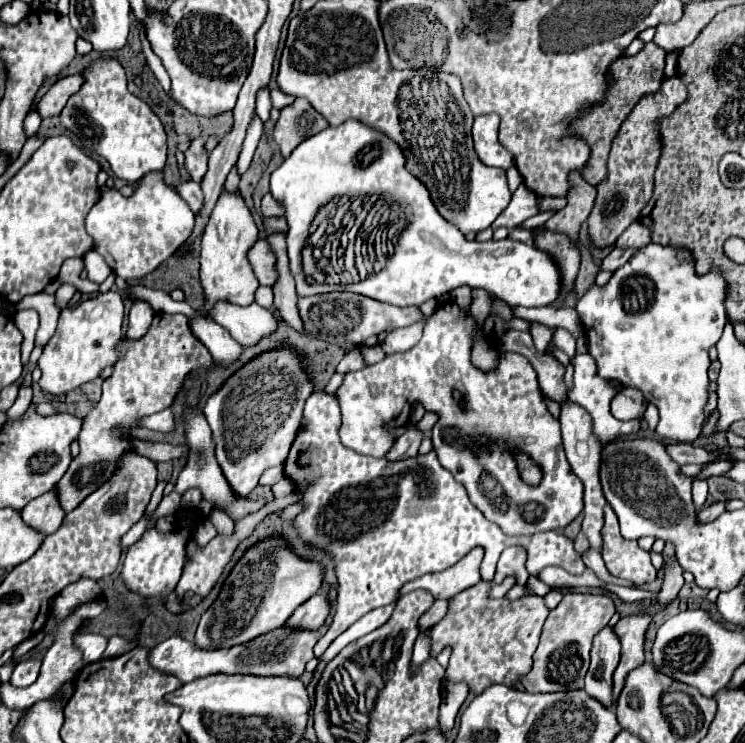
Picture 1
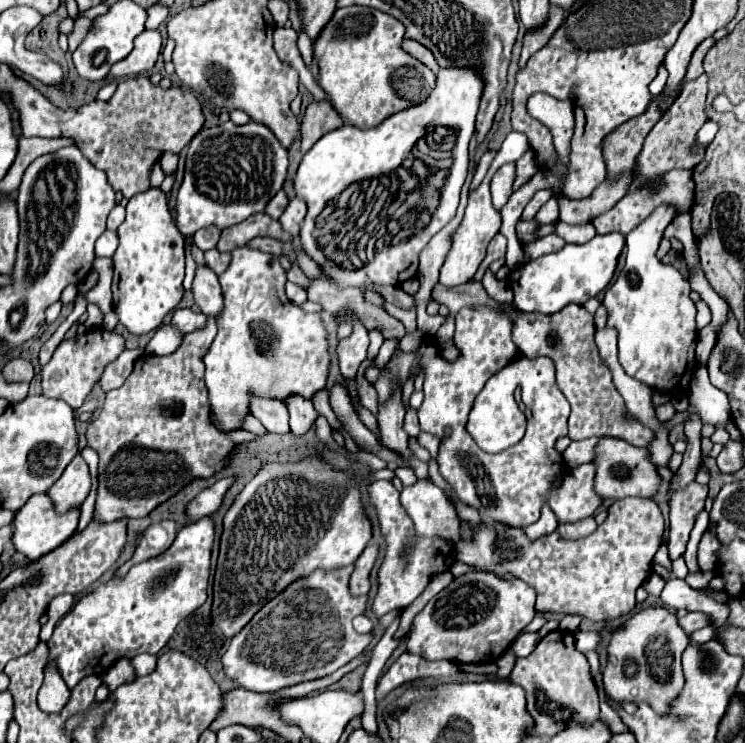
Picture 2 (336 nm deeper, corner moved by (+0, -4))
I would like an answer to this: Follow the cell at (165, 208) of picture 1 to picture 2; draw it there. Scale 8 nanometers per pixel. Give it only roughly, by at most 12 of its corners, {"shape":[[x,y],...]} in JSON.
{"shape":[[196,264],[192,296],[202,314],[222,308],[218,276]]}

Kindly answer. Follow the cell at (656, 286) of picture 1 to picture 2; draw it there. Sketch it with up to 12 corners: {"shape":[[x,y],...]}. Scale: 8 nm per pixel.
{"shape":[[674,210],[626,236],[604,294],[618,360],[652,390],[688,394],[690,282],[656,250]]}

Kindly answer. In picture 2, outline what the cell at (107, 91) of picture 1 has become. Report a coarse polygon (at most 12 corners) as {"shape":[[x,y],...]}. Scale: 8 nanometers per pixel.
{"shape":[[162,188],[132,196],[114,312],[156,330],[184,288],[184,236]]}

